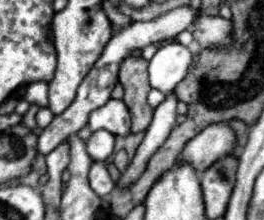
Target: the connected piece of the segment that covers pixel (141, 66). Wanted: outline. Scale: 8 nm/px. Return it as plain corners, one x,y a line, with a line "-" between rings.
135,55
125,57
119,69
119,83
125,89
123,101
131,113
131,131
141,133
149,127
153,117
153,107
147,105
147,93
151,91
147,79
147,61

